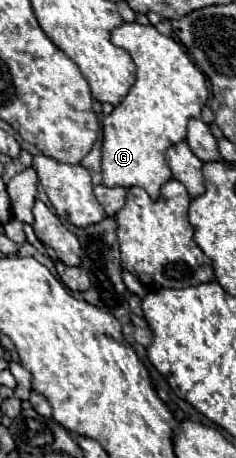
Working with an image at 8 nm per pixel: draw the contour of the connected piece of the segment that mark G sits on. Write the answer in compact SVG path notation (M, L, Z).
M123 23L111 33L111 43L125 49L135 65L137 77L129 95L111 111L111 115L103 121L103 183L107 187L141 187L149 193L155 201L159 197L161 187L171 179L171 171L165 165L165 151L185 139L187 135L187 121L191 117L201 115L201 107L205 105L209 91L205 75L195 67L195 63L187 57L185 49L173 41L171 37L161 35L153 25L139 25L139 23Z

